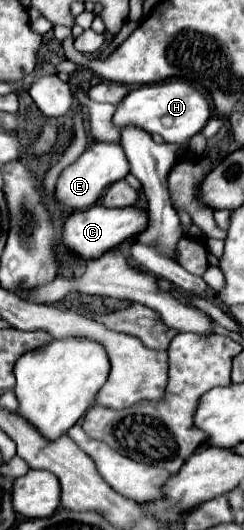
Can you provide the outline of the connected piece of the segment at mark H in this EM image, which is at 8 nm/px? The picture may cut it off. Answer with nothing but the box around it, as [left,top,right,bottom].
[113,81,211,143]

